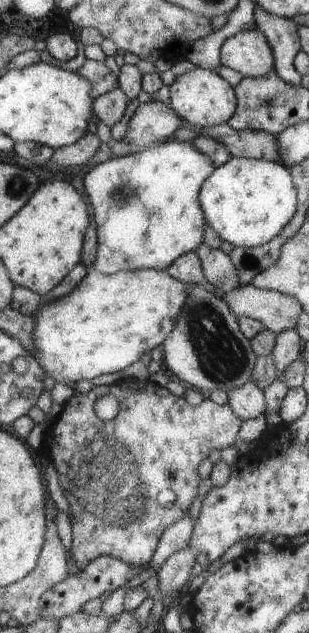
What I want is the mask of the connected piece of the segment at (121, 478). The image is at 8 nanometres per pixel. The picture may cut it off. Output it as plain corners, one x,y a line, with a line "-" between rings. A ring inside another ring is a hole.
106,381
100,386
95,386
88,392
75,391
71,398
62,405
61,412
56,415
55,419
53,421
48,420
47,424
44,424
42,450
58,472
59,482
71,511
69,518
71,519
71,528
74,531
72,547
69,549
68,556
68,569
70,574
84,569
84,566
87,566
89,561
92,561
98,556
120,558
135,566
147,564
153,556
157,545
160,543
160,535
163,535
168,527
178,520
181,520
189,513
188,509
190,509
192,499
196,497
196,491
198,491
198,485
200,485
200,477
196,477
196,475
198,475
198,465
202,465
203,460
208,458
208,454
212,449
222,450
231,445
235,445
236,437
238,437
238,431
243,421
229,404
221,406
216,404
213,400
208,399
204,400
200,405
193,406
186,401
184,397
172,395
172,393
168,393
168,391
162,391
162,388
162,386
158,387
158,384
152,385
152,383
144,383
144,385
140,385
140,389
130,389
126,384
-
102,396
114,396
119,401
120,411
118,415
107,422
102,421
93,410
94,403

